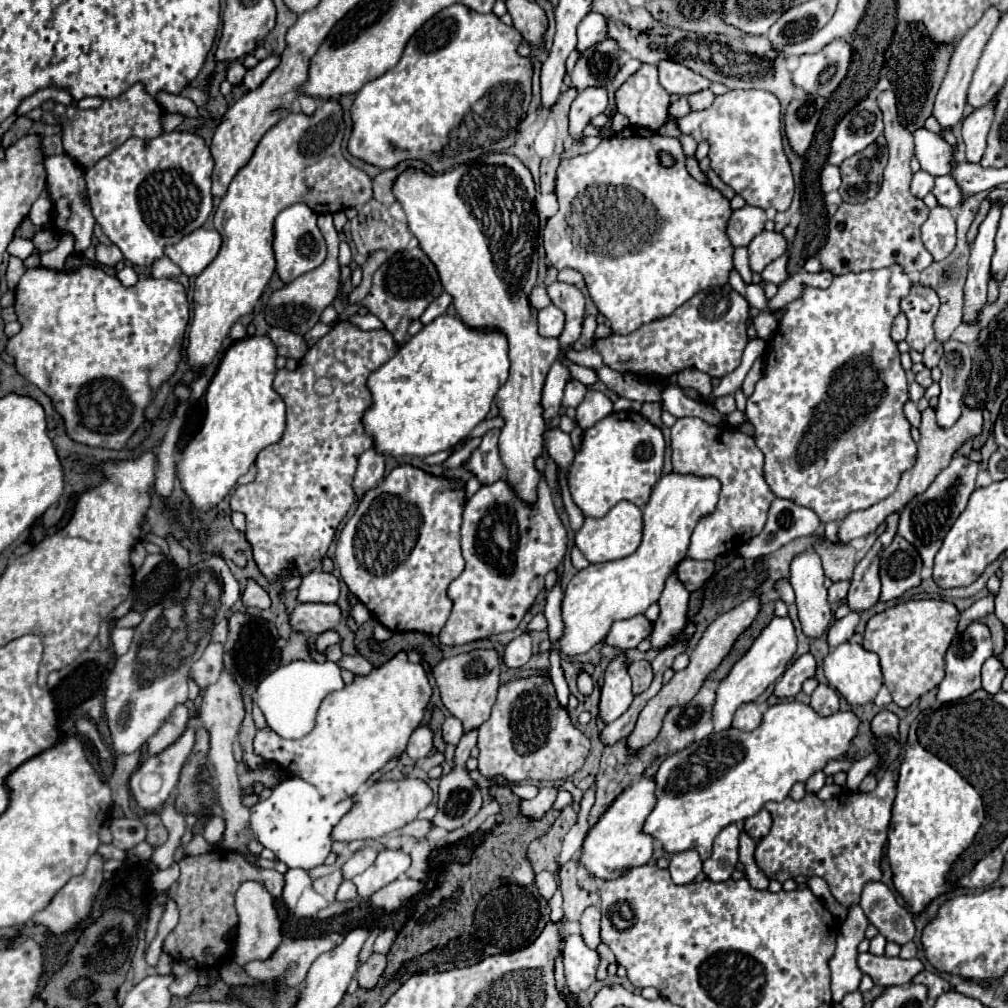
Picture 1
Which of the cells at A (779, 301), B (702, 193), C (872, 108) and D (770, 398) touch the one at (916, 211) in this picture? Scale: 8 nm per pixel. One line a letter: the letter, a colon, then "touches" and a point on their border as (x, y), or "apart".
A: touches (830, 271)
B: apart
C: touches (882, 113)
D: touches (875, 269)

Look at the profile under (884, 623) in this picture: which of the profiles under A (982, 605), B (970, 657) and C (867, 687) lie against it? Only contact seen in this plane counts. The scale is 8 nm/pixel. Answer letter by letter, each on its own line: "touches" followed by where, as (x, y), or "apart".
A: touches (957, 622)
B: touches (944, 662)
C: touches (878, 658)

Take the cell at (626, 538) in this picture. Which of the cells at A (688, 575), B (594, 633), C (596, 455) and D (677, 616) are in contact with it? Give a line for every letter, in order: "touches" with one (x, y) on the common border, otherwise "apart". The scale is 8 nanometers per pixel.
A: apart
B: touches (634, 551)
C: touches (613, 506)
D: apart

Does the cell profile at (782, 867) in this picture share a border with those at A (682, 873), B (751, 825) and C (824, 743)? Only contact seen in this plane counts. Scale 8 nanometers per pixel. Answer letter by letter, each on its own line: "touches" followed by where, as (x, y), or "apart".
A: apart
B: touches (771, 826)
C: touches (775, 801)

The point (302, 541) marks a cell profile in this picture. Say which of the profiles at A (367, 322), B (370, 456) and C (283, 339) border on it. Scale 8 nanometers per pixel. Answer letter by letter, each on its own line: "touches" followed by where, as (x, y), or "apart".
A: touches (363, 328)
B: touches (356, 470)
C: touches (304, 354)

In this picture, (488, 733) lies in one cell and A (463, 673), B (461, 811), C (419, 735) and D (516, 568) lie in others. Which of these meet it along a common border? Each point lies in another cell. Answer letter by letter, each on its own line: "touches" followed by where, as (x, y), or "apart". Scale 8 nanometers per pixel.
A: touches (491, 708)
B: touches (477, 736)
C: apart
D: apart

